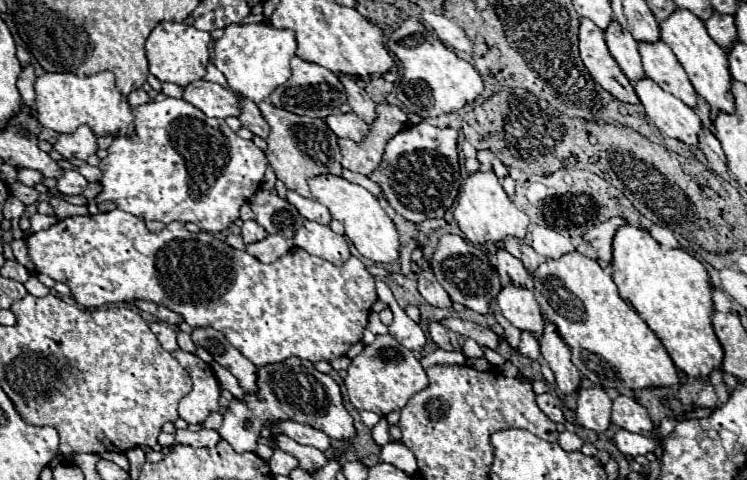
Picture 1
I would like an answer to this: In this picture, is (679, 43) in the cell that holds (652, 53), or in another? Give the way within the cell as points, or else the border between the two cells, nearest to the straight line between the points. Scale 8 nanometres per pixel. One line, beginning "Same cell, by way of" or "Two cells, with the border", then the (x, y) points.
Two cells, with the border (660, 39), (677, 56), (677, 60), (679, 60), (685, 72), (687, 72), (687, 76), (689, 76), (689, 80), (698, 95)

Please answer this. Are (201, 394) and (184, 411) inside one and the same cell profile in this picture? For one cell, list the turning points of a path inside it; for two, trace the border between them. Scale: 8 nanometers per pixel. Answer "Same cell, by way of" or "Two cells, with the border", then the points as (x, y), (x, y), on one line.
Same cell, by way of (193, 405)

